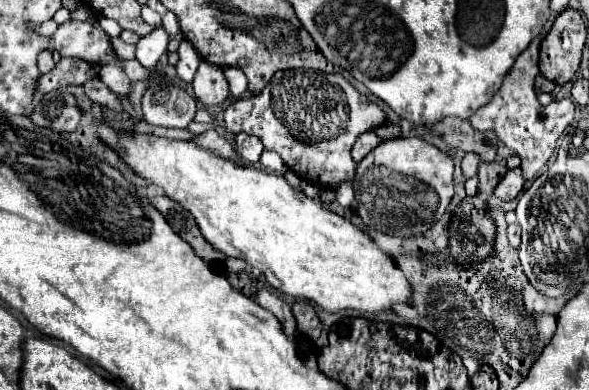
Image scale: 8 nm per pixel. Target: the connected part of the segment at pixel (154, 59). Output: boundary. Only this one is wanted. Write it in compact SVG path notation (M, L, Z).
M164 27L154 29L152 33L144 35L138 43L136 43L136 61L148 69L156 67L156 63L160 61L162 53L168 47L168 35L164 31Z

